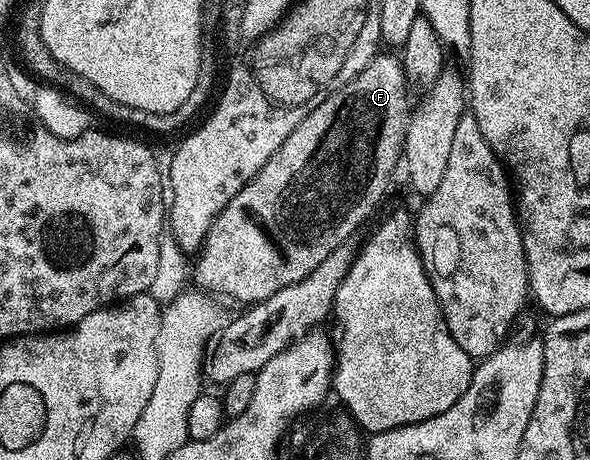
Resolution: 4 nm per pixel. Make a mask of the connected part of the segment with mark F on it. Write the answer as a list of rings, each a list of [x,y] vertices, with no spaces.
[[[383,53],[373,57],[371,63],[362,72],[354,75],[354,79],[350,79],[342,88],[331,93],[322,103],[318,103],[318,107],[314,107],[314,111],[310,111],[310,115],[306,115],[306,119],[302,119],[302,123],[298,123],[298,127],[294,127],[294,131],[290,131],[286,143],[282,143],[278,147],[278,151],[274,151],[274,155],[270,155],[266,167],[262,167],[258,171],[258,175],[254,175],[254,179],[250,179],[250,183],[243,185],[238,191],[238,195],[234,195],[234,199],[230,199],[230,203],[226,203],[226,207],[222,207],[222,211],[214,219],[210,231],[204,236],[203,245],[195,254],[196,266],[193,264],[190,269],[190,277],[192,281],[196,280],[195,288],[197,290],[209,295],[221,293],[222,296],[229,297],[232,301],[241,301],[241,306],[244,307],[251,306],[257,301],[265,301],[276,291],[282,291],[284,287],[297,285],[299,281],[306,279],[306,275],[310,275],[310,271],[314,271],[314,267],[318,267],[318,263],[322,263],[322,259],[326,259],[326,255],[330,255],[330,251],[349,242],[352,239],[350,237],[355,235],[356,228],[379,207],[380,200],[383,199],[384,192],[388,189],[388,180],[391,179],[392,172],[398,169],[401,164],[404,132],[408,129],[410,116],[410,105],[408,109],[410,78],[404,73],[403,60],[399,56],[391,57],[390,54]]]

